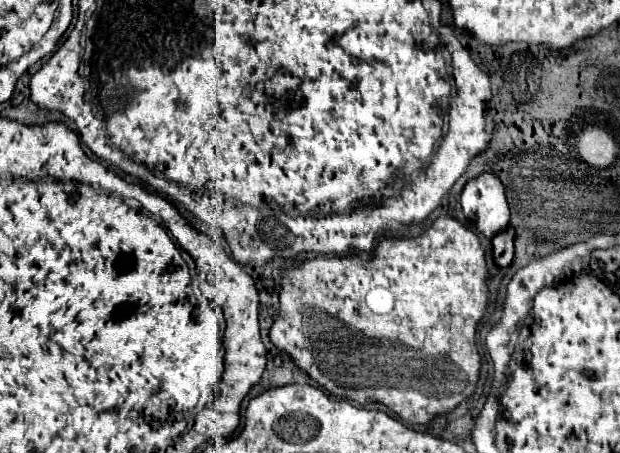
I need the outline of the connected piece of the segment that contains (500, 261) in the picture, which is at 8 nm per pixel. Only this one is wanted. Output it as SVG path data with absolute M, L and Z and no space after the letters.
M508 226L506 232L498 232L492 238L492 248L494 248L494 262L498 266L510 266L512 256L514 256L514 228Z

